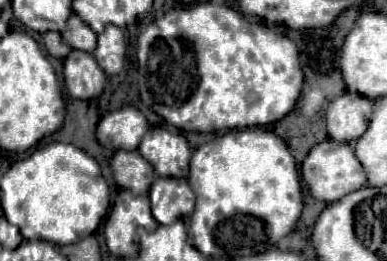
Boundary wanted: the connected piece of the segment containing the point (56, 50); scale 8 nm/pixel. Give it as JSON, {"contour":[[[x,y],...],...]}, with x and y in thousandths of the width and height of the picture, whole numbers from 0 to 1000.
{"contour":[[[114,126],[109,149],[114,149],[114,172],[119,172],[119,195],[124,195],[134,218],[165,226],[165,218],[186,195],[186,180],[160,157],[155,126]]]}

